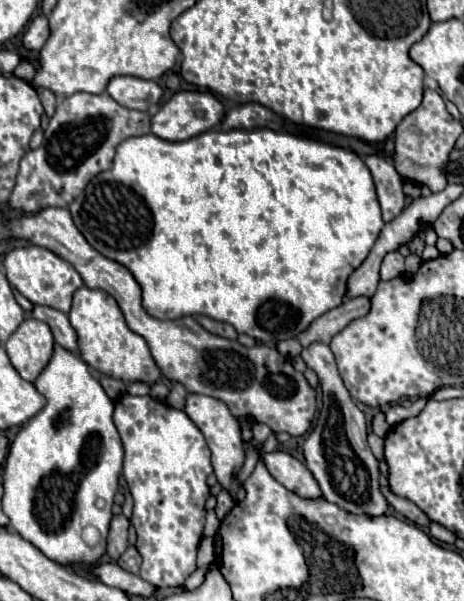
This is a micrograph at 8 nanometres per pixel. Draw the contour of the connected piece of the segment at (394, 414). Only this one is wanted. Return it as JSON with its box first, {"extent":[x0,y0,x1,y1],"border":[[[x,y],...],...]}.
{"extent":[385,397,431,427],"border":[[[421,397],[421,399],[417,399],[415,403],[411,403],[411,407],[403,407],[403,405],[391,405],[391,407],[387,407],[387,409],[385,409],[387,423],[393,427],[393,425],[401,423],[401,421],[407,419],[407,417],[419,415],[419,411],[425,407],[425,403],[427,403],[429,399],[431,399],[431,397]]]}

